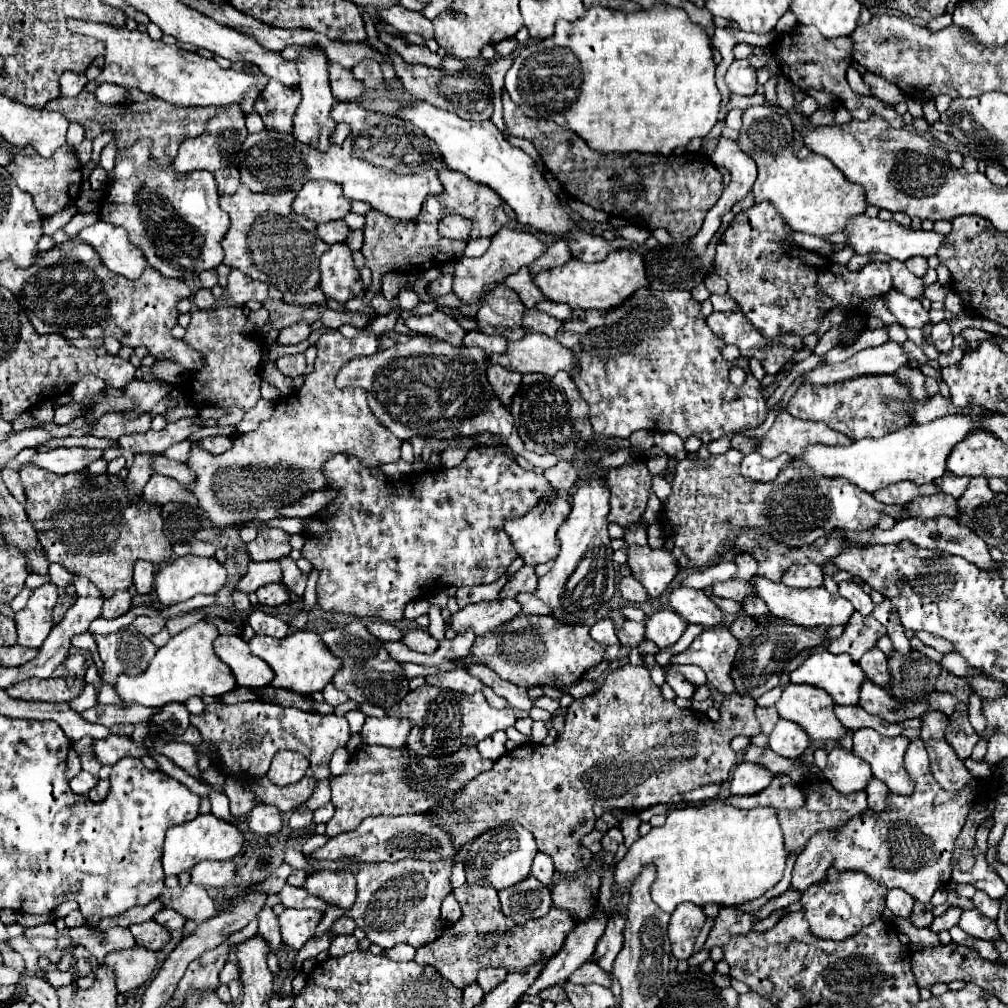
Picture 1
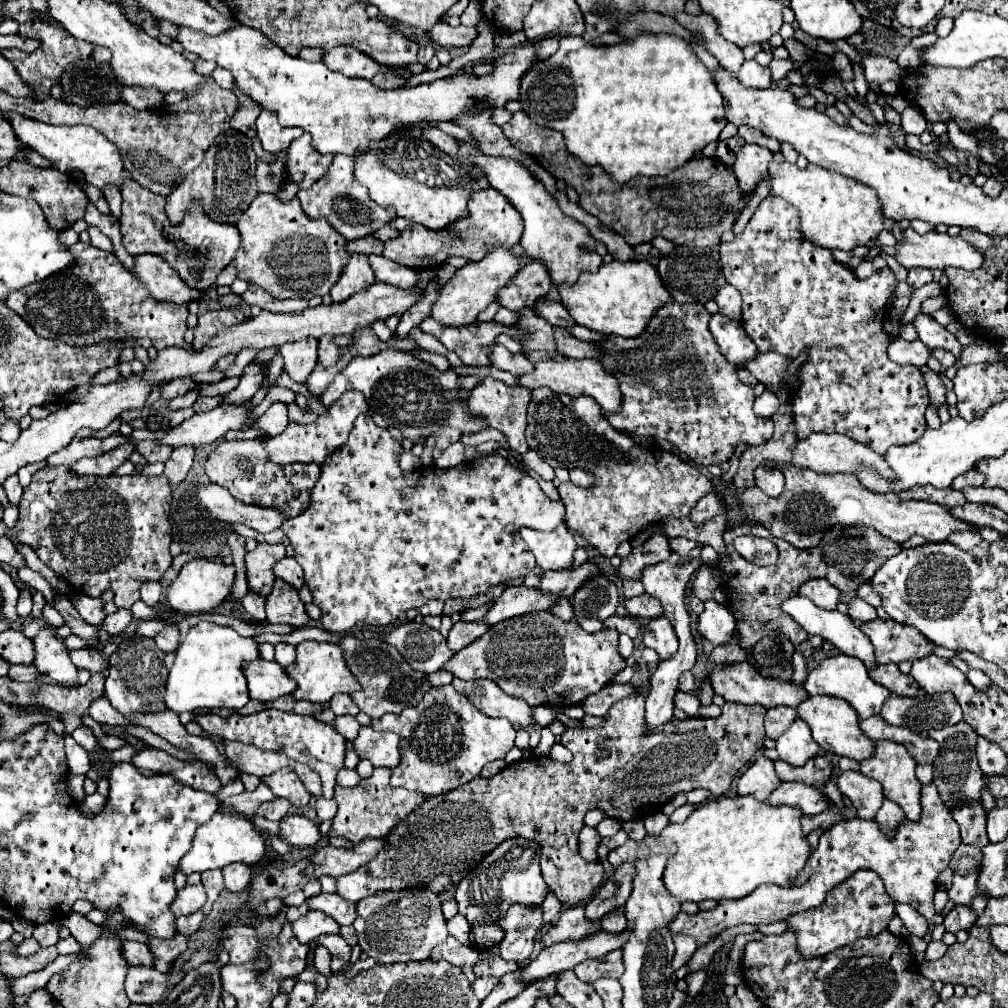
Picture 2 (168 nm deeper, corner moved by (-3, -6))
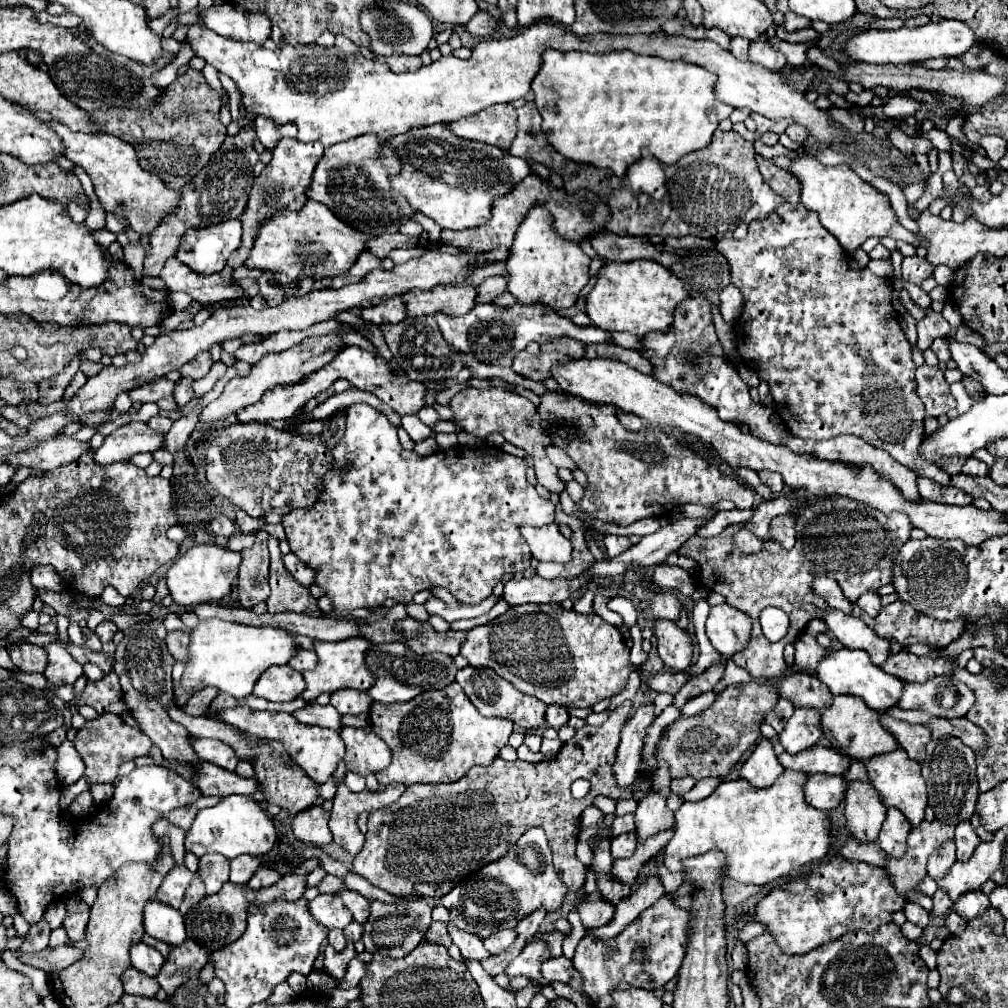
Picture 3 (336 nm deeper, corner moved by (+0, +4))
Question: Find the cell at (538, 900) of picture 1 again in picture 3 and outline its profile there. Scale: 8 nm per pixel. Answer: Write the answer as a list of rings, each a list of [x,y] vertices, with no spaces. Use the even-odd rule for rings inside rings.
[[[499,930],[499,932],[491,934],[491,938],[483,940],[483,944],[491,954],[501,954],[513,944],[515,938],[517,938],[517,934],[513,930]]]

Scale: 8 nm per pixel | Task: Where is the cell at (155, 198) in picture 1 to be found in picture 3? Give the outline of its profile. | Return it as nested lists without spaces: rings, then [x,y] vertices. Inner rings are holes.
[[[241,220],[221,222],[201,230],[189,230],[179,246],[177,258],[197,274],[221,272],[227,258],[241,244]]]

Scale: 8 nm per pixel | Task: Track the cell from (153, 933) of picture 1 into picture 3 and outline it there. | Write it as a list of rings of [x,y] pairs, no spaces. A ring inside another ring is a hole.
[[[185,940],[181,946],[171,948],[171,954],[161,968],[157,982],[165,992],[169,992],[169,996],[173,996],[173,992],[181,984],[199,976],[205,964],[207,964],[207,950],[195,944],[193,940]]]

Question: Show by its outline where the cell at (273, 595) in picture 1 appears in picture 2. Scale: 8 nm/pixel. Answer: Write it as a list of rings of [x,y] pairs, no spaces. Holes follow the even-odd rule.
[[[275,580],[273,584],[266,600],[266,620],[270,624],[290,624],[294,628],[302,628],[310,622],[304,604],[298,598],[298,590],[284,580]]]

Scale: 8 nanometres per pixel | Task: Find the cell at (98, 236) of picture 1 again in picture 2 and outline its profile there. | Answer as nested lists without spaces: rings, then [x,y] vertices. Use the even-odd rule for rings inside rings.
[[[152,254],[134,256],[132,274],[148,288],[150,296],[156,300],[184,304],[200,298],[200,292],[188,288],[180,280],[180,276],[164,260],[160,260],[160,256]]]

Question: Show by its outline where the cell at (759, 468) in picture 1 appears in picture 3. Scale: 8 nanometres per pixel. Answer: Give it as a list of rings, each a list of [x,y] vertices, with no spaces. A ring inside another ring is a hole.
[[[761,470],[759,472],[759,478],[763,480],[763,484],[767,484],[769,488],[771,488],[771,492],[777,496],[777,494],[781,494],[783,490],[785,490],[785,484],[783,484],[783,478],[781,478],[781,474],[777,474],[777,472],[771,472],[771,470]]]

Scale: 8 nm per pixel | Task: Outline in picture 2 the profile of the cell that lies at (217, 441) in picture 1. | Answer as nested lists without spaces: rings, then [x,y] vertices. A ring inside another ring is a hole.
[[[232,440],[220,442],[206,460],[206,474],[212,482],[230,490],[230,494],[244,502],[256,506],[272,506],[284,510],[290,518],[298,516],[310,502],[310,492],[320,476],[320,466],[316,464],[272,464],[268,462],[262,440]]]

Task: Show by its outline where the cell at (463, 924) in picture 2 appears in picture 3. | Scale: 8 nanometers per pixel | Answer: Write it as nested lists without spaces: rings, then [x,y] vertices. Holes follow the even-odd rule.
[[[453,922],[447,924],[447,932],[451,934],[453,944],[461,950],[461,956],[463,956],[463,958],[467,958],[467,960],[485,960],[485,958],[491,956],[491,954],[485,950],[483,940],[479,940],[479,938],[473,936],[473,934],[467,934],[467,932],[459,930]]]

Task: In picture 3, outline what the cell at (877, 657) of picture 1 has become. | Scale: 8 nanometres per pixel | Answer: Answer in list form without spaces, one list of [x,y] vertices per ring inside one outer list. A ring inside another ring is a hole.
[[[911,652],[891,654],[881,666],[903,682],[927,682],[939,674],[953,674],[953,664],[945,656],[915,656]]]

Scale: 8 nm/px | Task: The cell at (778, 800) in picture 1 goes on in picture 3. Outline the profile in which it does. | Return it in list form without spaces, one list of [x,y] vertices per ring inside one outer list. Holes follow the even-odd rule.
[[[815,774],[815,776],[809,776],[805,784],[807,802],[819,810],[835,810],[841,804],[845,790],[847,790],[847,784],[843,776]]]

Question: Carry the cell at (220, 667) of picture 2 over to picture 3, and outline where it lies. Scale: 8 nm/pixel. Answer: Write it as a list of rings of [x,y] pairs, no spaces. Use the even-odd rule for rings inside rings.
[[[203,620],[193,630],[193,638],[189,644],[189,662],[185,664],[185,676],[183,676],[183,690],[189,694],[195,694],[195,686],[217,686],[223,692],[229,692],[235,698],[245,698],[253,692],[253,686],[257,678],[269,668],[269,666],[283,666],[293,658],[293,650],[297,650],[299,644],[293,636],[285,630],[277,628],[255,628],[225,620]]]

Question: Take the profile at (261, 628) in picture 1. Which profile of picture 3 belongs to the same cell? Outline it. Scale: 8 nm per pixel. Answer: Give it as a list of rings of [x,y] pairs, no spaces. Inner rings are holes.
[[[297,650],[297,654],[291,658],[289,666],[297,672],[305,672],[305,670],[315,670],[317,668],[317,654],[311,650]]]

